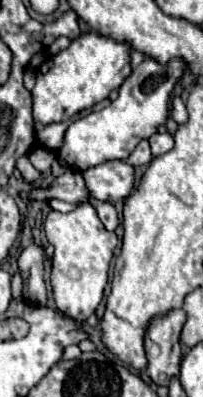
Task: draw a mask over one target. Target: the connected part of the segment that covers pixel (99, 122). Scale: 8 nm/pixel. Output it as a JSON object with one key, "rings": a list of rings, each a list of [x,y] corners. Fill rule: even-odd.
{"rings":[[[145,57],[145,61],[135,67],[119,87],[119,97],[111,101],[111,105],[79,117],[69,125],[63,147],[57,151],[57,155],[77,171],[85,171],[113,159],[125,161],[133,153],[135,145],[139,145],[139,141],[149,139],[161,125],[167,123],[171,117],[171,93],[183,79],[185,71],[187,63],[181,57],[175,57],[169,63],[159,63],[153,57]]]}

